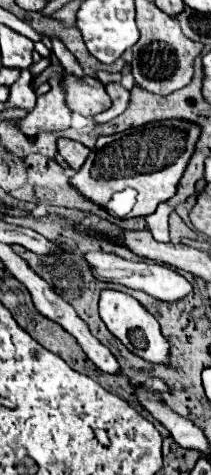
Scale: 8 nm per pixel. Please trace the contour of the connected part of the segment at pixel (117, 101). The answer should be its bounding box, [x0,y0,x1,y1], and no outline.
[94,83,128,123]

